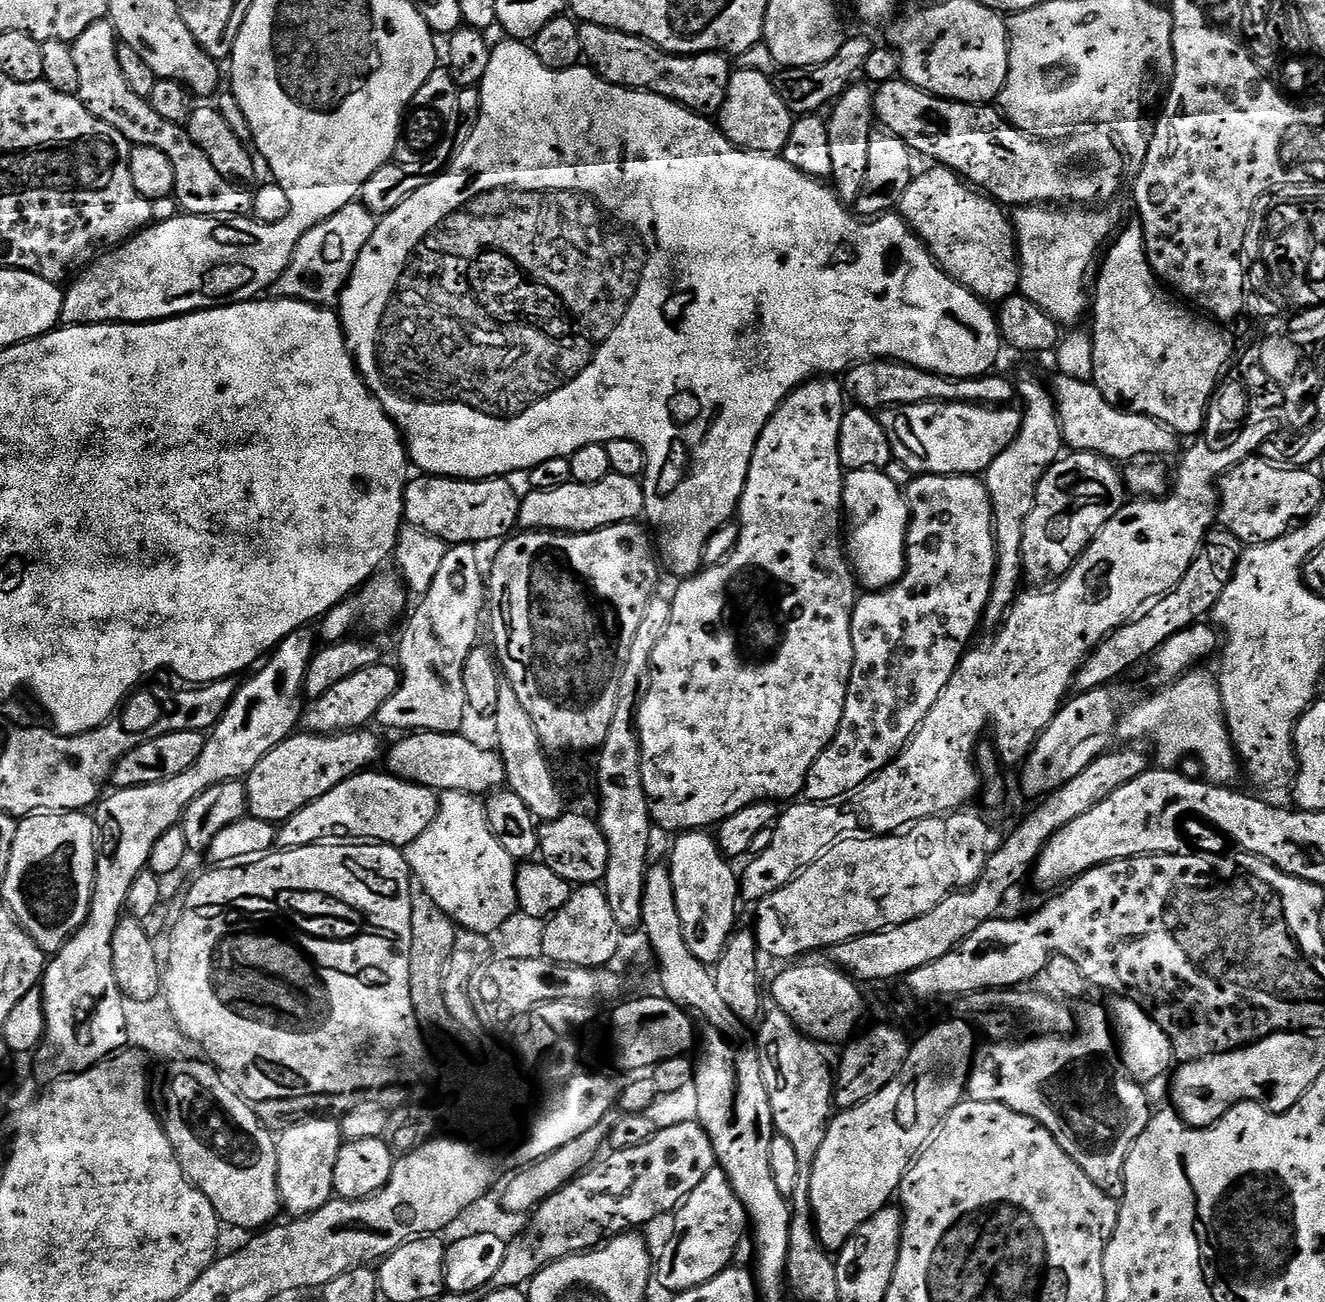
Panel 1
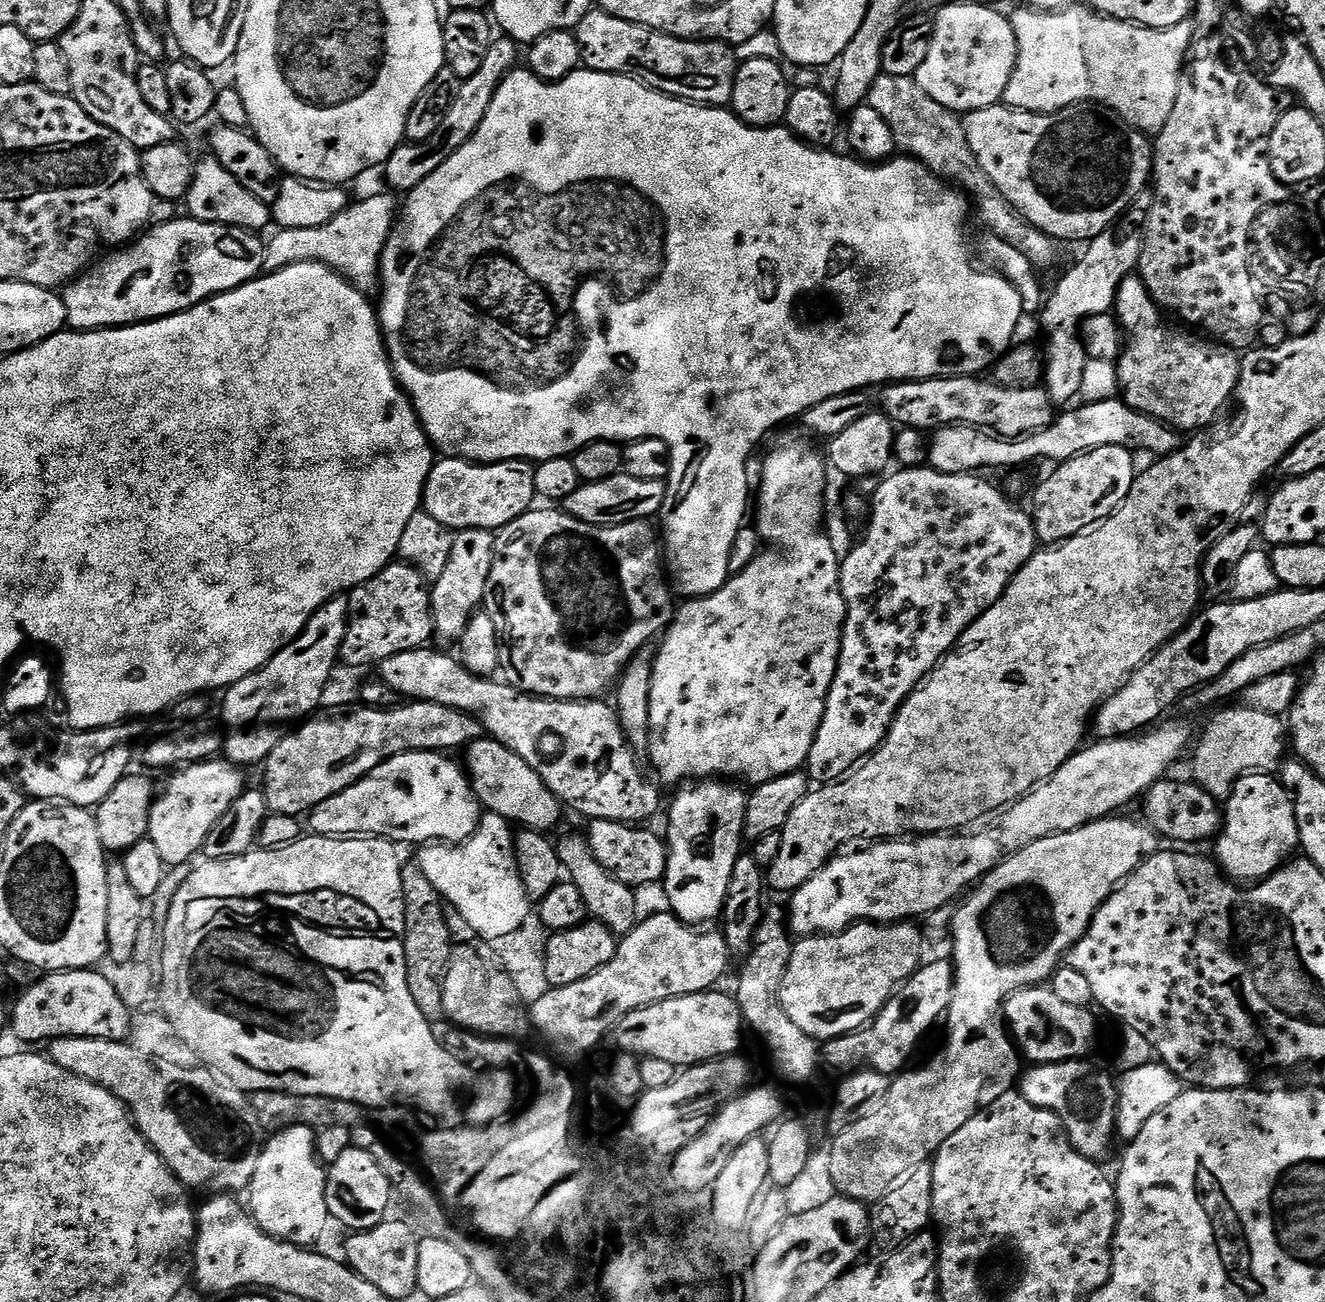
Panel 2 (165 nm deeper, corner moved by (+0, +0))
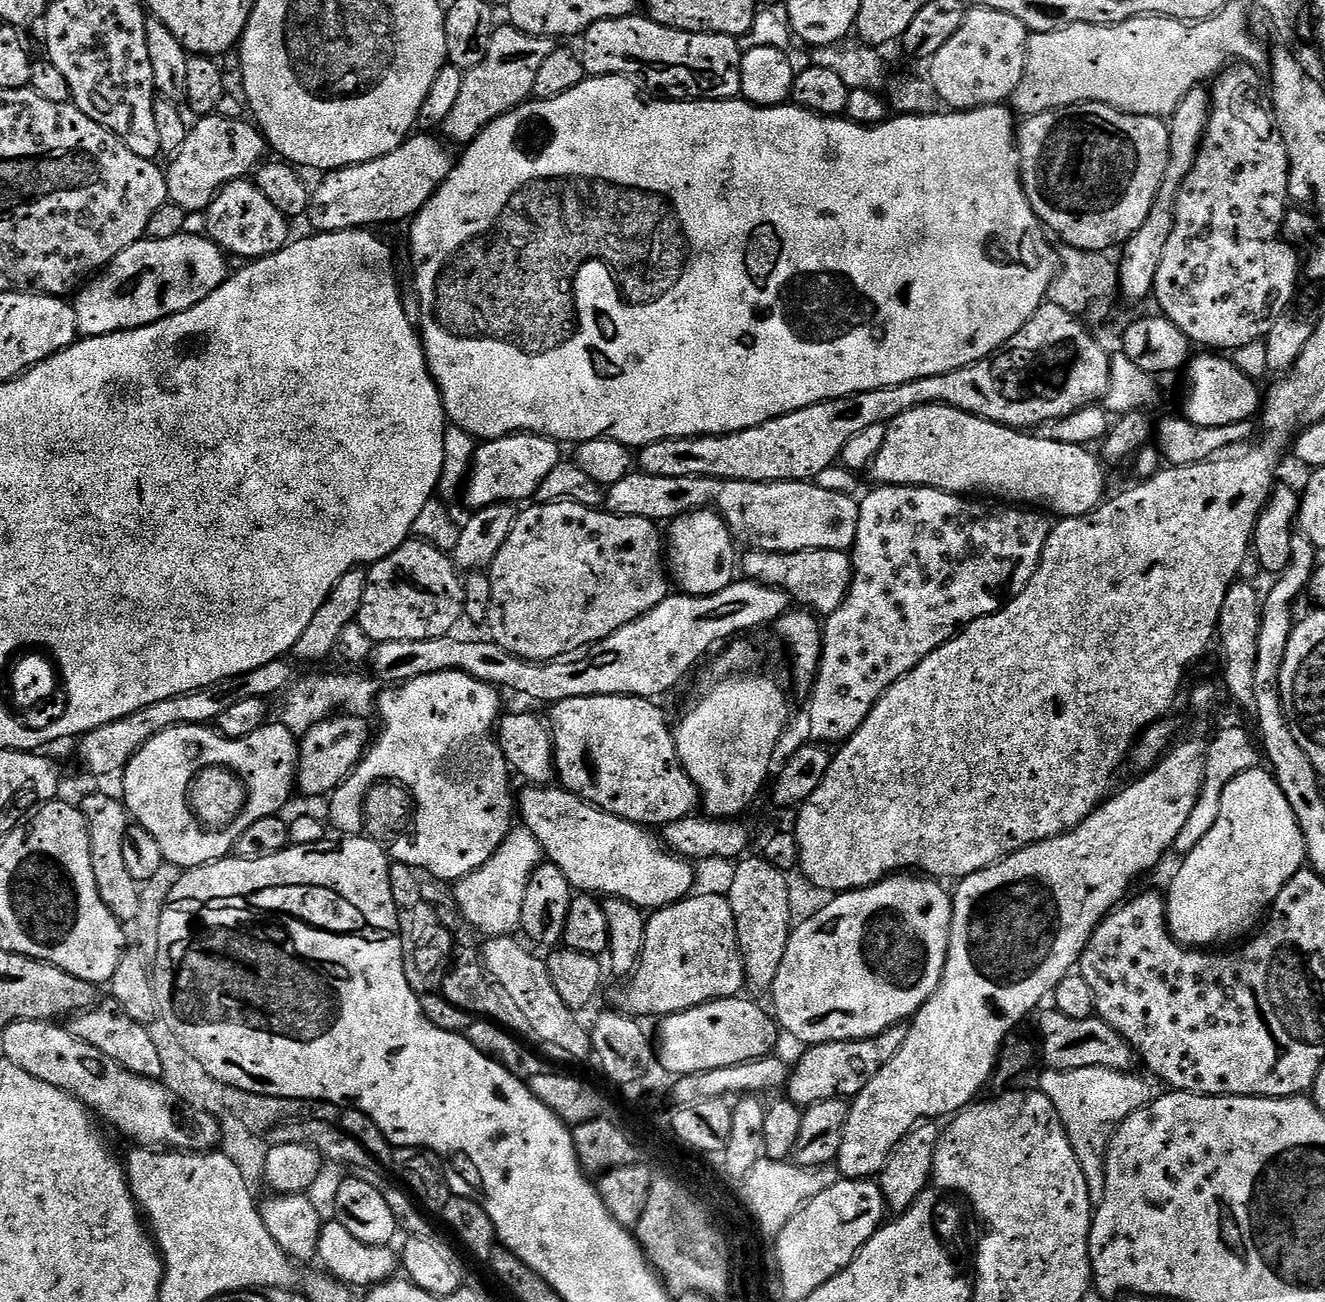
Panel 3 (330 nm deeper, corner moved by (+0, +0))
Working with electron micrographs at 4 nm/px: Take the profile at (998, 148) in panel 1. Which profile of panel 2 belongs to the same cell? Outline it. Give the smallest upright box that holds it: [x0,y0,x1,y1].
[963,102,1153,242]

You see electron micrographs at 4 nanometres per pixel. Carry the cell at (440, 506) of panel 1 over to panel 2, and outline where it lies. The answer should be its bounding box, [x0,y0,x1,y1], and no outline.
[422,458,537,533]

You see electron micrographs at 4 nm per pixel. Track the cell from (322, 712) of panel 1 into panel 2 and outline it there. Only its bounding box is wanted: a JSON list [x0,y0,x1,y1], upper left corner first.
[378,646,661,824]

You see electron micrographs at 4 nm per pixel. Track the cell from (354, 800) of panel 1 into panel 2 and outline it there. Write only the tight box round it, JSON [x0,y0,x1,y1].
[311,752,482,846]

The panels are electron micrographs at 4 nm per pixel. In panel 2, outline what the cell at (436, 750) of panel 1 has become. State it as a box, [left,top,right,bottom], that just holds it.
[463,738,561,833]

